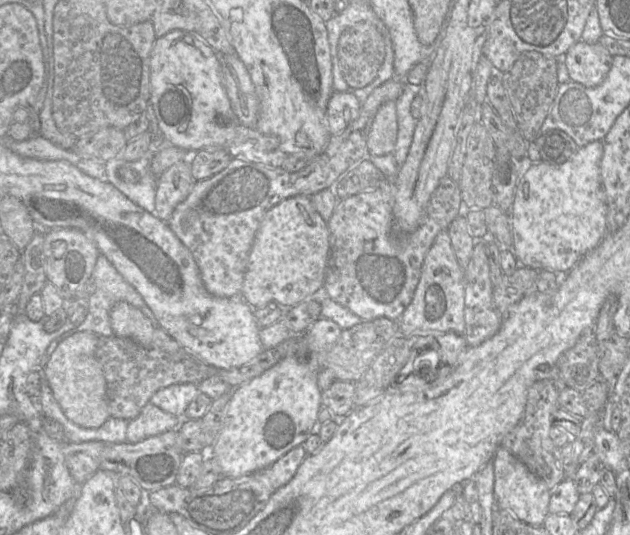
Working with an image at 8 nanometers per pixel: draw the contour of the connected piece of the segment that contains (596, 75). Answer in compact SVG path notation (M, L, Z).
M580 40L562 58L570 80L585 87L600 85L612 67L613 56L600 43Z

